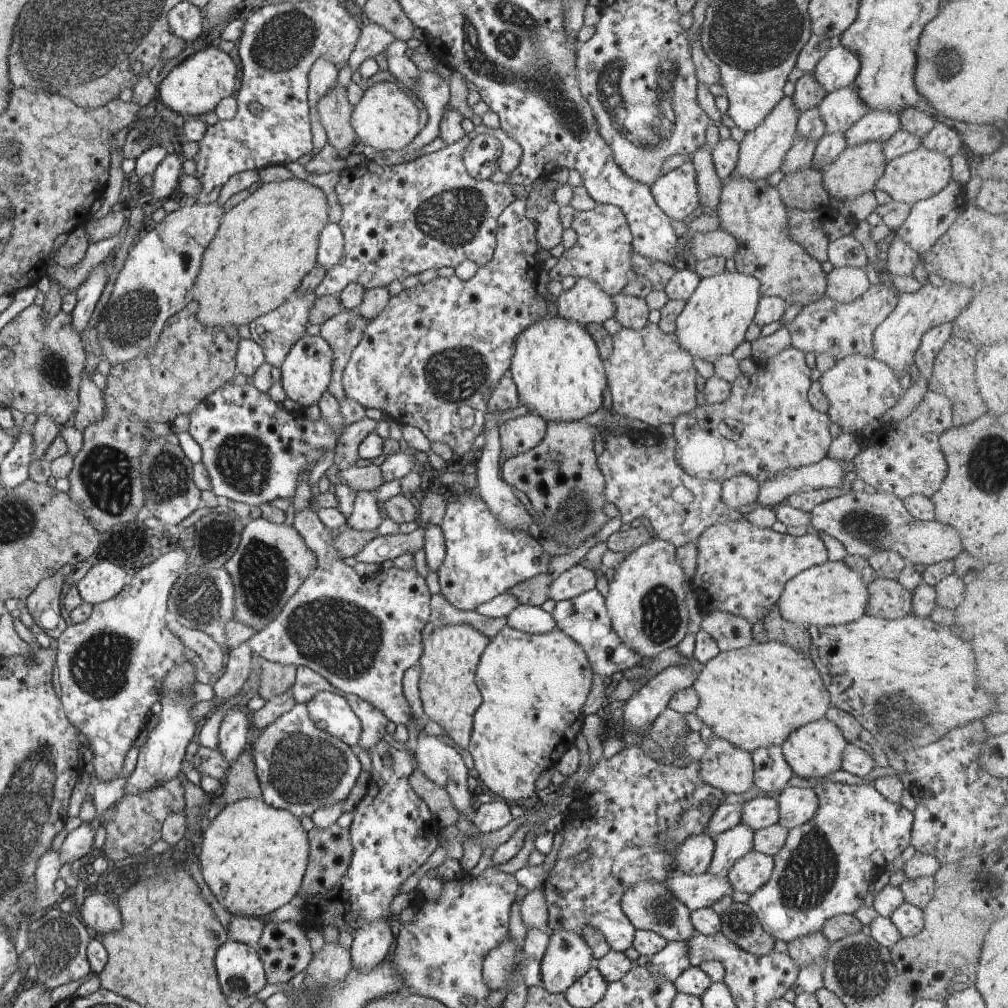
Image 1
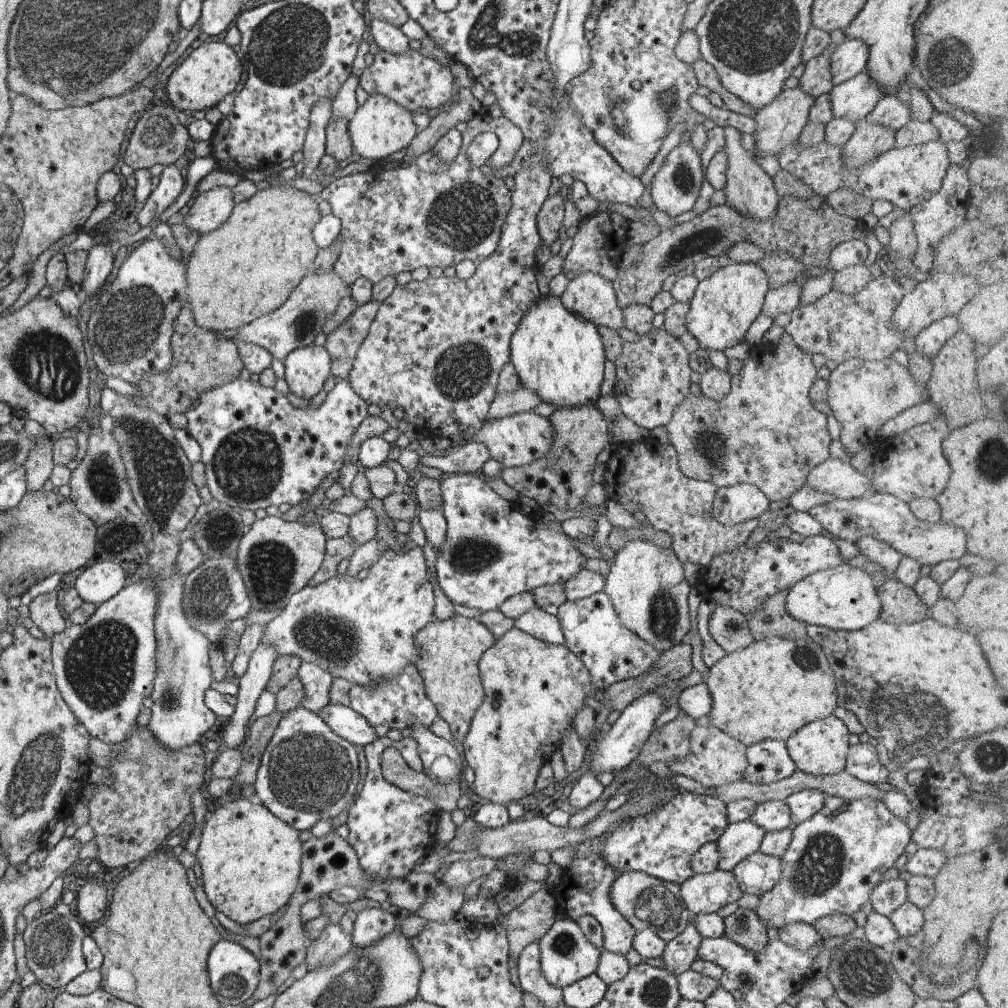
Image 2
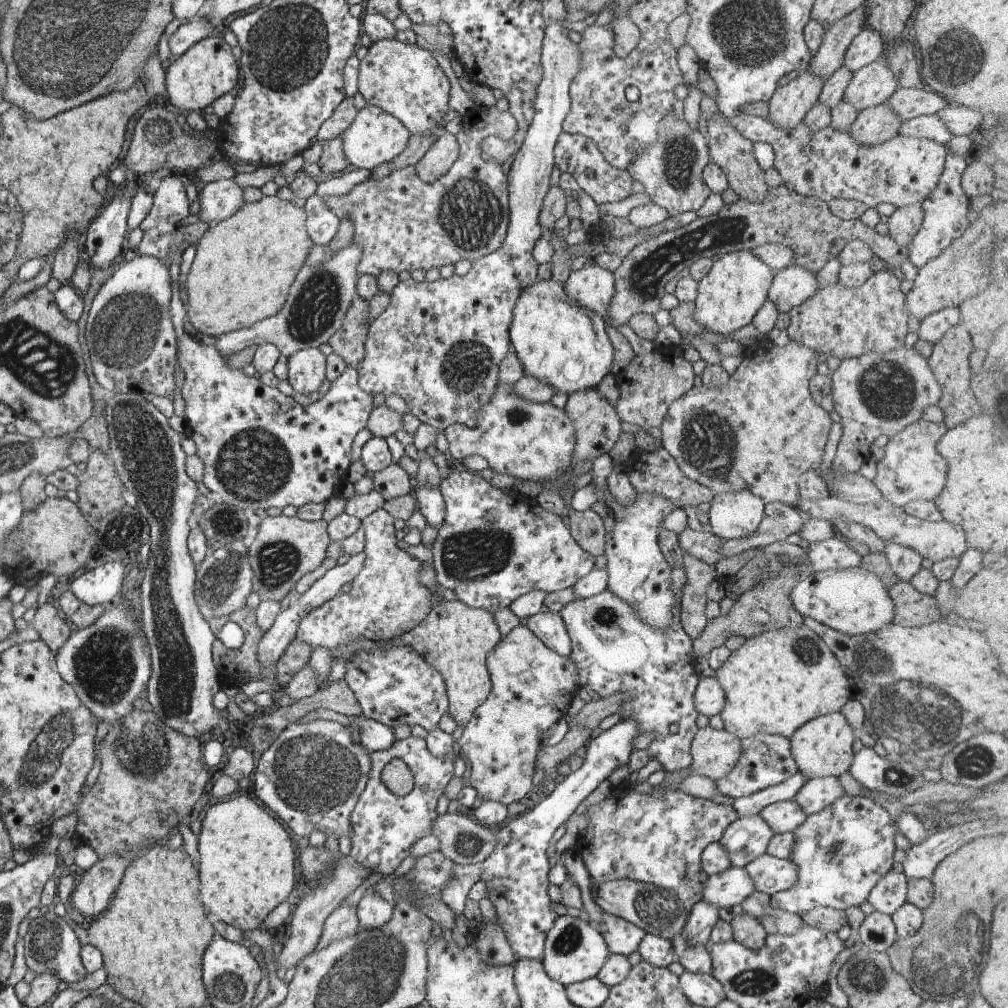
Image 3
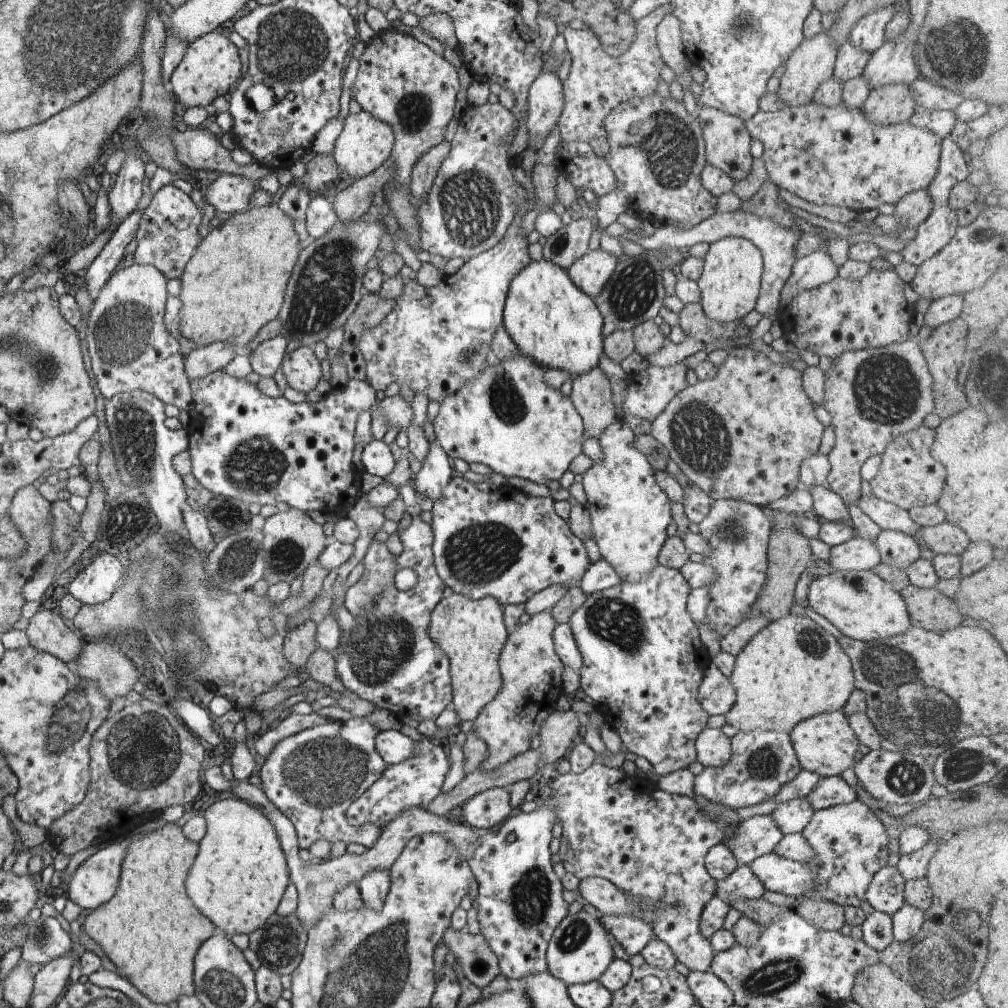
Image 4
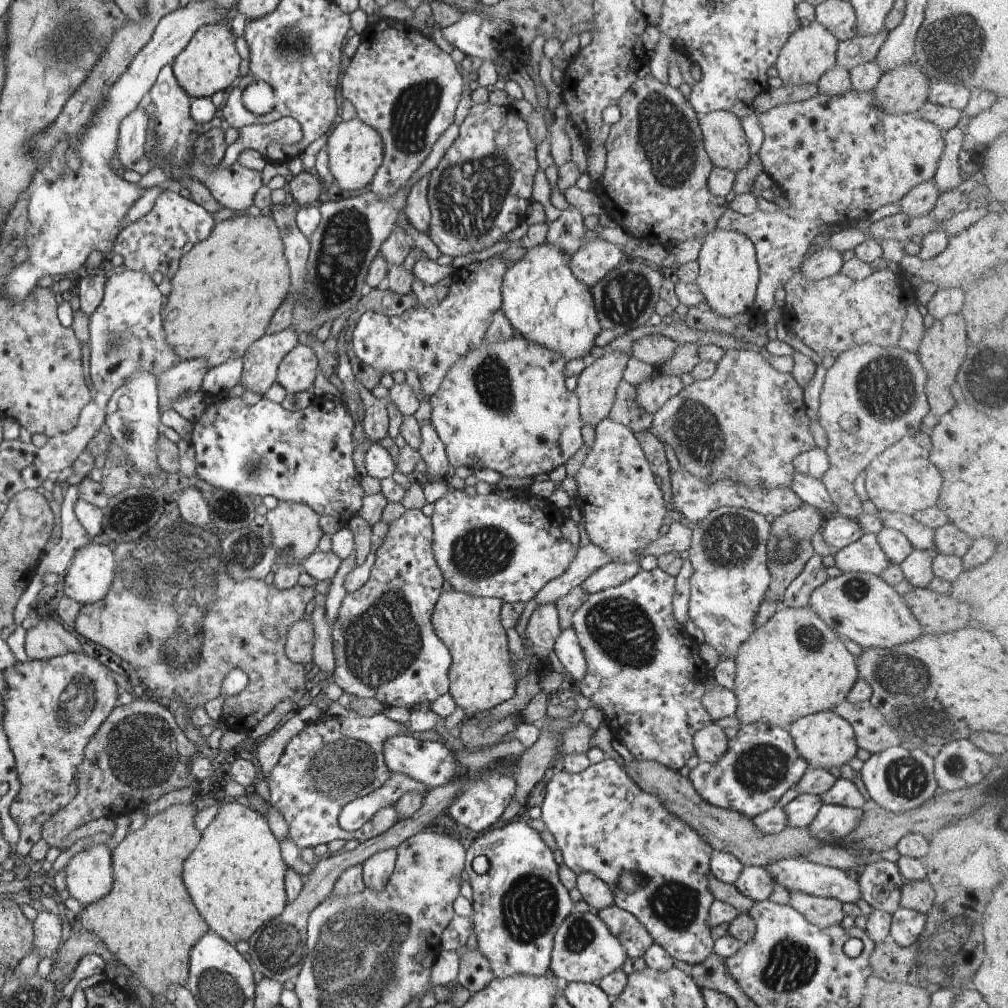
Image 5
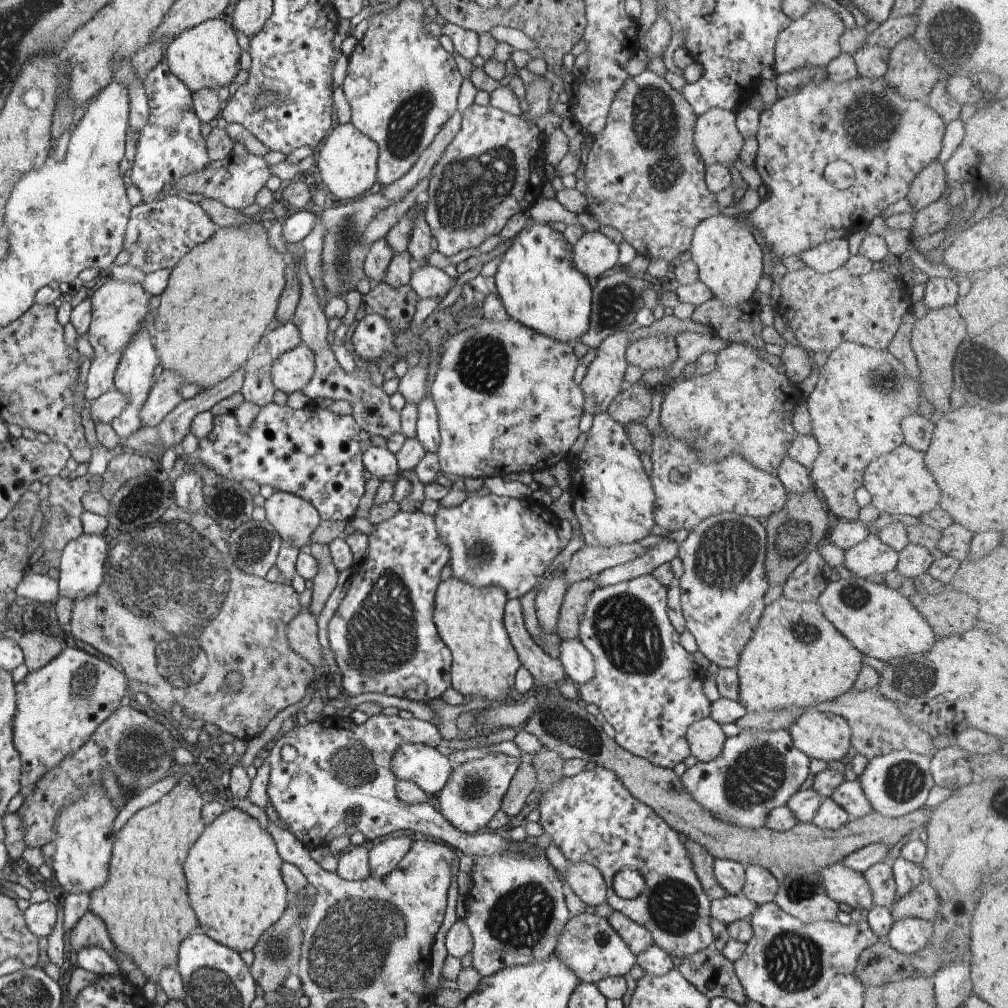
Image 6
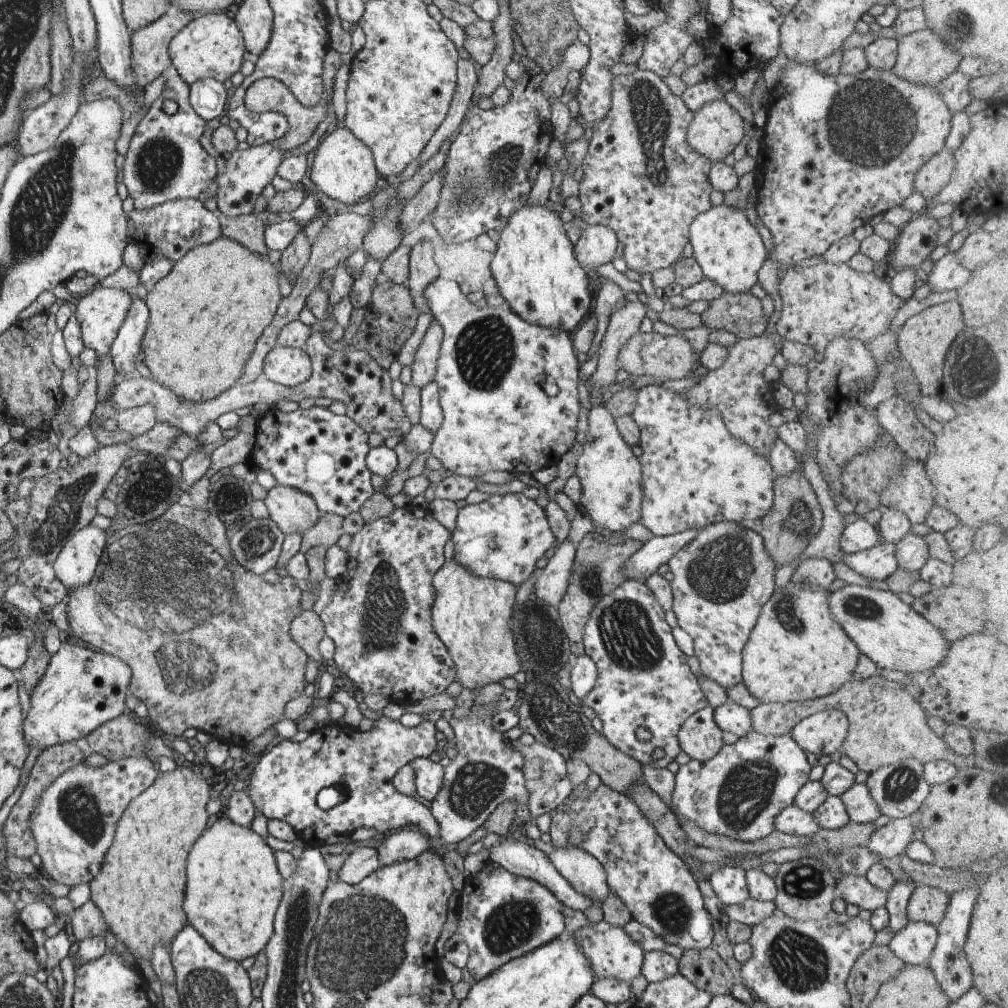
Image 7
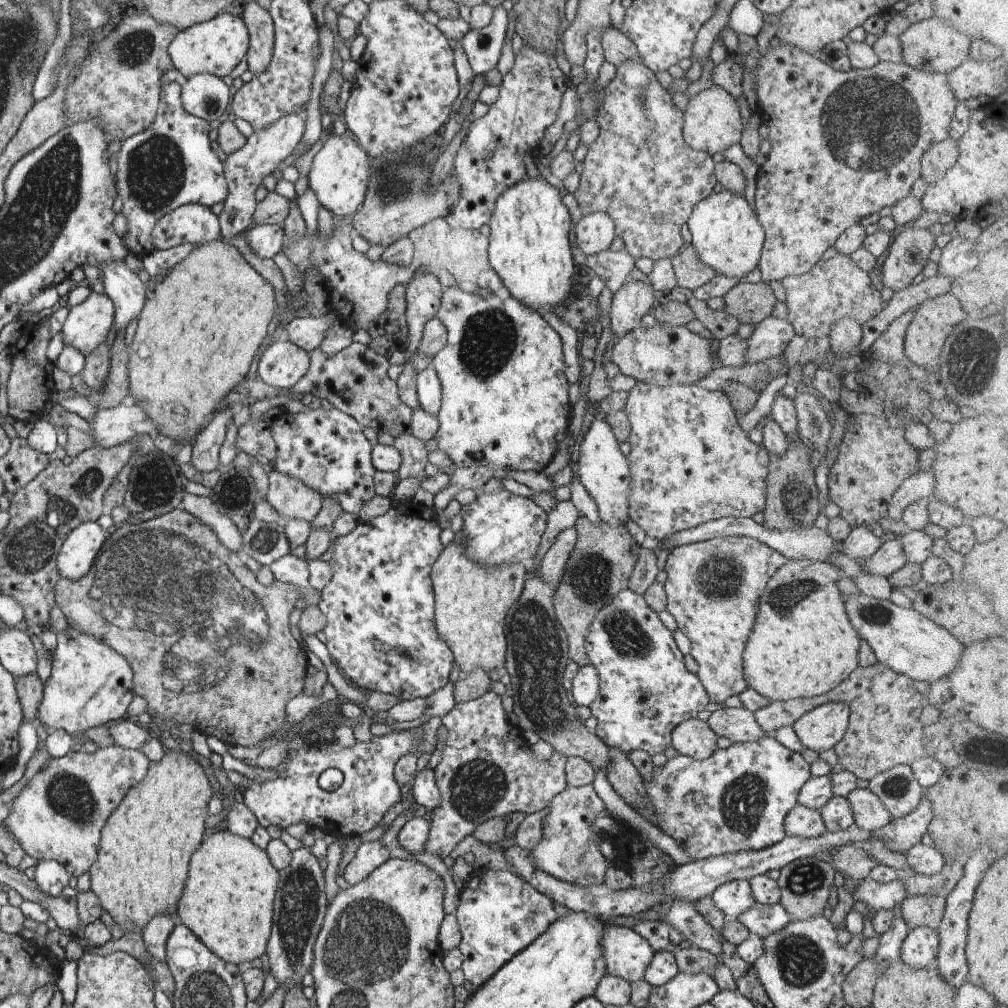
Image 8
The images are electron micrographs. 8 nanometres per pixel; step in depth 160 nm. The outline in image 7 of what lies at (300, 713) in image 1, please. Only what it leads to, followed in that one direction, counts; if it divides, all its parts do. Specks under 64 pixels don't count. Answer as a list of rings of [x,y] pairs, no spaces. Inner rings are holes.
[[[381,714],[373,722],[371,730],[360,731],[348,725],[328,722],[320,725],[310,732],[309,736],[301,742],[284,739],[266,754],[262,754],[260,762],[253,768],[249,786],[249,795],[256,810],[263,812],[267,819],[280,819],[293,826],[297,836],[306,844],[312,838],[312,844],[324,844],[329,836],[350,836],[357,828],[376,828],[380,836],[393,831],[414,826],[426,833],[432,839],[438,839],[440,829],[432,812],[424,804],[399,793],[393,785],[396,771],[408,765],[418,756],[429,757],[436,748],[436,727],[431,721],[423,720],[417,726],[406,727],[399,720],[393,720]],[[327,785],[336,787],[342,793],[340,802],[329,810],[323,810],[316,803],[316,795]],[[510,837],[489,849],[489,860],[502,865],[506,870],[518,876],[536,879],[540,884],[546,885],[546,888],[553,892],[563,905],[572,908],[572,910],[581,910],[583,912],[594,904],[588,897],[576,892],[576,889],[554,868],[549,856],[544,851],[536,848],[535,845],[530,845]]]

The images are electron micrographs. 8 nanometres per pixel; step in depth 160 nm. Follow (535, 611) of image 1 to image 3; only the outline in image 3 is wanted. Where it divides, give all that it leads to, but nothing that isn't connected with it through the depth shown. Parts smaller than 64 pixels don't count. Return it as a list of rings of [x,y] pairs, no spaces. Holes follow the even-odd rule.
[[[541,611],[535,616],[528,617],[527,626],[556,654],[570,656],[571,641],[560,613]]]

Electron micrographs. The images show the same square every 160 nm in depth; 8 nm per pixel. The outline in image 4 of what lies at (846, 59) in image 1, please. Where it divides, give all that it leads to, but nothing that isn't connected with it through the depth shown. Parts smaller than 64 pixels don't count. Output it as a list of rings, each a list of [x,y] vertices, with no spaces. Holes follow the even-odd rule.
[[[887,5],[874,8],[866,16],[862,16],[856,27],[852,28],[850,39],[852,46],[872,55],[885,42],[885,27],[895,14],[897,5]]]

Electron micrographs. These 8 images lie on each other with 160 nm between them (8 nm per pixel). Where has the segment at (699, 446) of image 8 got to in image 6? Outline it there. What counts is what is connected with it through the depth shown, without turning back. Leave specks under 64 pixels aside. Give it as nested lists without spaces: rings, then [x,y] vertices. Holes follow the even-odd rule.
[[[663,426],[661,428],[661,434],[653,437],[654,444],[651,454],[653,470],[652,475],[649,476],[656,495],[653,517],[658,526],[662,526],[670,532],[682,528],[691,531],[703,520],[721,512],[733,510],[739,515],[760,518],[760,516],[770,517],[772,512],[778,512],[781,508],[784,508],[784,504],[787,503],[788,492],[778,476],[757,469],[740,455],[730,455],[717,463],[702,461],[699,453],[693,450],[694,447],[686,445],[680,439],[666,433]]]

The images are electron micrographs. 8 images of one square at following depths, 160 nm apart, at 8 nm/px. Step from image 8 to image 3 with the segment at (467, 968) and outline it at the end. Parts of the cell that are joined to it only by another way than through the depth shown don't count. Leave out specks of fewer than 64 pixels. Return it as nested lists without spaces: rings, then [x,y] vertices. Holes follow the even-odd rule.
[[[621,720],[599,736],[586,743],[586,757],[582,766],[560,781],[555,790],[532,810],[520,813],[496,834],[494,852],[480,866],[480,880],[488,888],[486,897],[496,907],[496,926],[504,932],[514,954],[514,963],[520,959],[540,959],[546,936],[558,912],[548,894],[550,866],[546,850],[552,834],[566,823],[585,798],[616,768],[629,764],[634,752],[634,740],[640,735],[634,720]]]

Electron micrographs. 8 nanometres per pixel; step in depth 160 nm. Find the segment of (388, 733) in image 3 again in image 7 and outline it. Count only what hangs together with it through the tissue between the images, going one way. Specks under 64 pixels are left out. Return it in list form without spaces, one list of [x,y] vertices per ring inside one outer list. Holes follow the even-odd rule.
[[[418,756],[409,762],[415,774],[417,793],[426,800],[432,801],[441,789],[445,768],[429,757]]]

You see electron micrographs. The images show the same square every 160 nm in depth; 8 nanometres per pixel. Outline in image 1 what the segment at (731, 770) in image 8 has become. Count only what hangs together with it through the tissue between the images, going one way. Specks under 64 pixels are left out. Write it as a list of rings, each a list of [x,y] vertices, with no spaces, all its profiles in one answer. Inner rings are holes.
[[[781,746],[756,749],[752,754],[755,786],[761,794],[782,792],[793,770],[784,758]]]

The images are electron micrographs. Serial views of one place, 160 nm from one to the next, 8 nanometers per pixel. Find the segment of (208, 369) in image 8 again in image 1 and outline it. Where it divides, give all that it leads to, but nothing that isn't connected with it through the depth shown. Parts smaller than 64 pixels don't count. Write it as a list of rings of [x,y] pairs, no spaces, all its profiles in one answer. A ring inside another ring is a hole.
[[[294,177],[282,182],[262,183],[244,202],[225,212],[216,236],[204,250],[200,272],[194,282],[199,321],[212,327],[239,327],[276,310],[316,266],[320,233],[329,223],[329,208],[326,196],[318,186]]]

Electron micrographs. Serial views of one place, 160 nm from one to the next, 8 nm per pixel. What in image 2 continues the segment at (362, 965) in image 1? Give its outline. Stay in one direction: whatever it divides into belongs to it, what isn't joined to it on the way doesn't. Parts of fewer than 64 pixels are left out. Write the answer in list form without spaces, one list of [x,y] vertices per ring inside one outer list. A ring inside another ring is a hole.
[[[366,908],[354,922],[352,943],[356,948],[368,948],[376,940],[382,940],[386,934],[395,932],[396,913],[394,909]]]

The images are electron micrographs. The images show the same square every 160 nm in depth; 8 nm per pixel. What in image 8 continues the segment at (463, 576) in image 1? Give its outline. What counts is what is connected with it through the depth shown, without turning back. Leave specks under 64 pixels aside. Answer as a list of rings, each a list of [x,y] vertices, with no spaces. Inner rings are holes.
[[[483,488],[476,490],[477,498],[473,503],[464,505],[460,514],[463,520],[463,533],[466,537],[465,555],[478,564],[492,567],[509,563],[533,564],[541,547],[541,538],[547,523],[547,512],[531,498],[521,497],[506,489],[496,493],[485,493]]]

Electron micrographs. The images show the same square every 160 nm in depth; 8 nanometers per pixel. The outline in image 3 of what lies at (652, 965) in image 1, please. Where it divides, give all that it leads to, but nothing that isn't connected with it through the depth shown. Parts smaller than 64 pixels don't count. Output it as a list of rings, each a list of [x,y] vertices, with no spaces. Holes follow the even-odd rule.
[[[704,900],[696,903],[686,915],[682,936],[692,946],[709,944],[712,928],[720,920],[719,909]]]

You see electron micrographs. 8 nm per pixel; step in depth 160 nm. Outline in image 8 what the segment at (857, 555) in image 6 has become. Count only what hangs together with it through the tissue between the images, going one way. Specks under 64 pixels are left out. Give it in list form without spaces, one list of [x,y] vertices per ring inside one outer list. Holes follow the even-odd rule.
[[[899,538],[882,543],[870,558],[865,560],[862,568],[866,572],[880,577],[889,577],[893,572],[900,570],[907,563]]]

